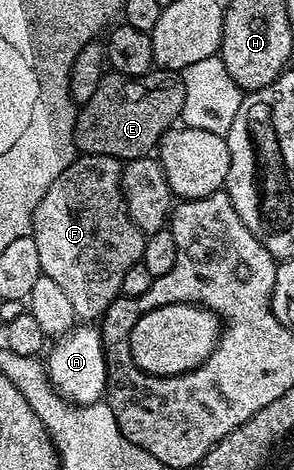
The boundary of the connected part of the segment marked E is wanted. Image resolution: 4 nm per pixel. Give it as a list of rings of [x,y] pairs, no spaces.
[[[113,71],[102,74],[92,99],[78,109],[74,147],[79,154],[108,155],[125,163],[149,157],[158,142],[181,118],[185,85],[170,71],[151,71],[142,77],[125,77]]]

